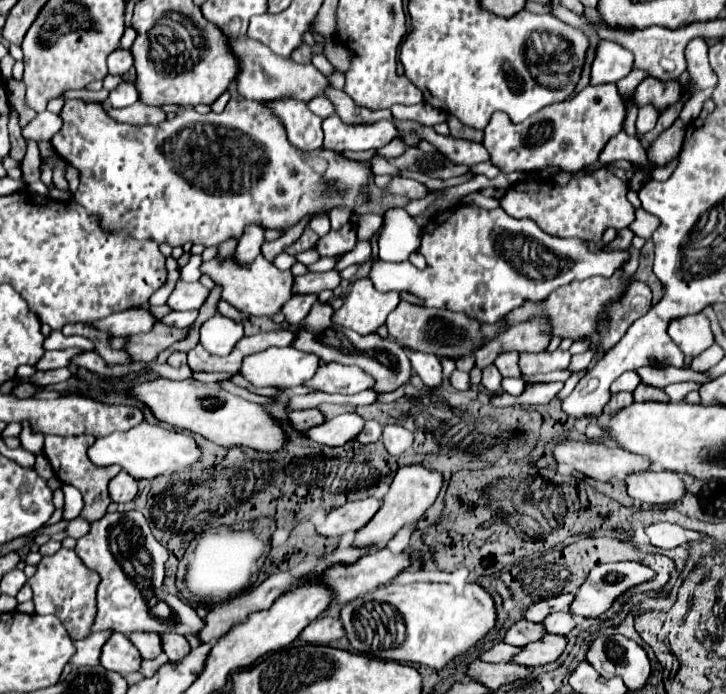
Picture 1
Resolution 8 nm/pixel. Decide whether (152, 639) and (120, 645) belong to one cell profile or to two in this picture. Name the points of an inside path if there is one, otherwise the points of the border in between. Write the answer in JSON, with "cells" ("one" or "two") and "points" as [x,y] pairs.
{"cells":"two","points":[[126,634],[126,636],[129,638],[129,641],[131,641],[131,643],[133,643],[133,645],[139,650],[142,660]]}

